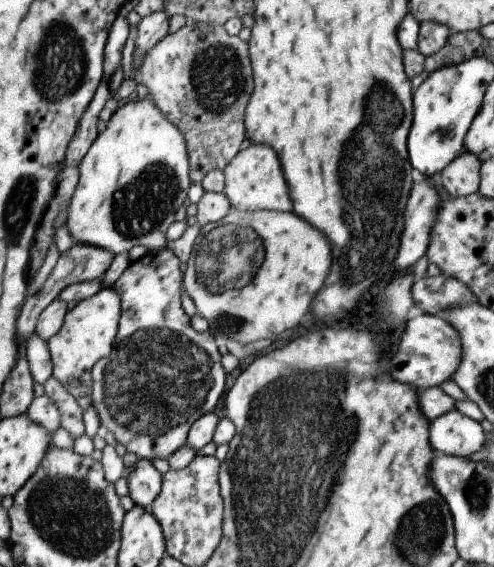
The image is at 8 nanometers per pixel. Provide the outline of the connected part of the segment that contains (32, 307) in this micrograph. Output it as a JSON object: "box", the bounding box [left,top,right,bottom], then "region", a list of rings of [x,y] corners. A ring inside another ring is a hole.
{"box":[17,243,114,344],"region":[[[75,243],[67,252],[62,252],[55,264],[55,268],[53,268],[47,280],[45,280],[45,284],[43,284],[41,290],[39,290],[37,294],[33,294],[33,296],[27,296],[27,302],[25,302],[19,318],[17,318],[17,338],[19,338],[19,343],[25,344],[27,338],[35,332],[39,314],[41,314],[41,311],[46,306],[49,306],[55,298],[58,298],[61,290],[65,290],[67,286],[78,282],[99,280],[111,266],[113,258],[114,254],[109,252],[109,250],[97,248],[97,246],[87,246],[87,244]]]}

